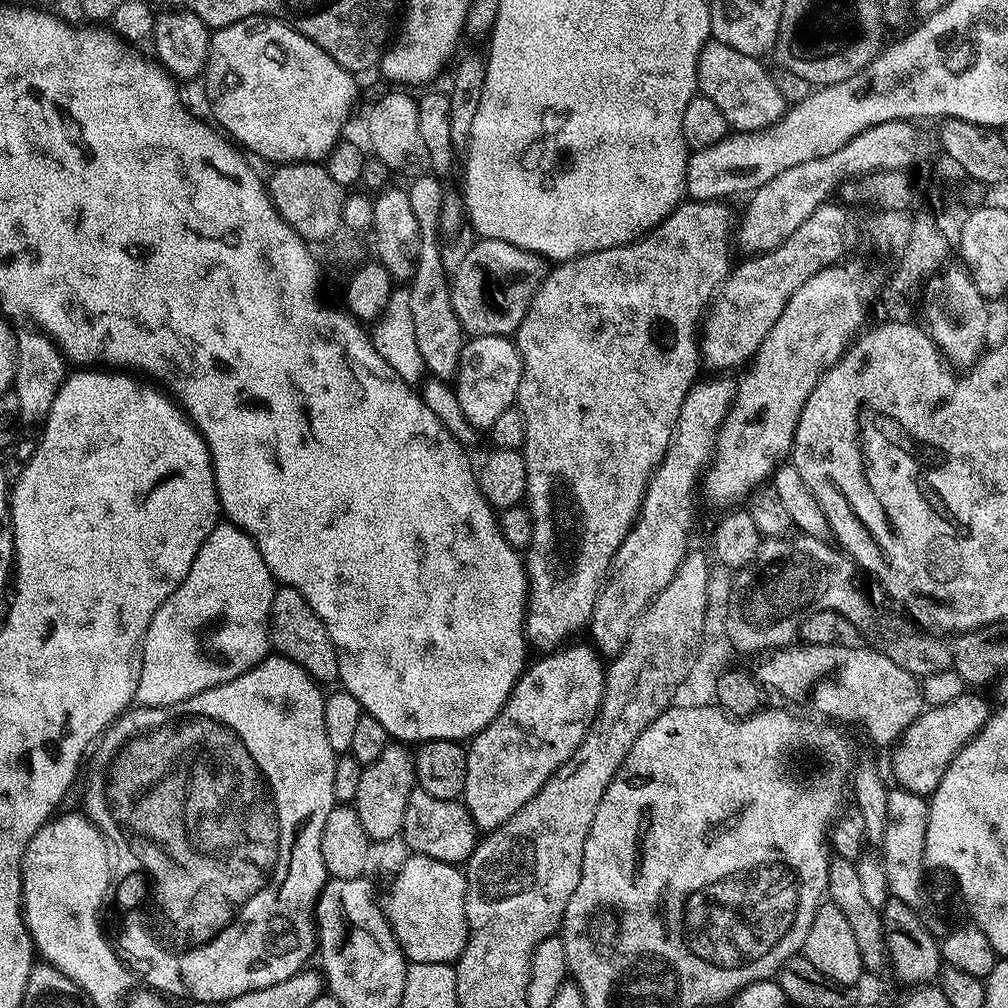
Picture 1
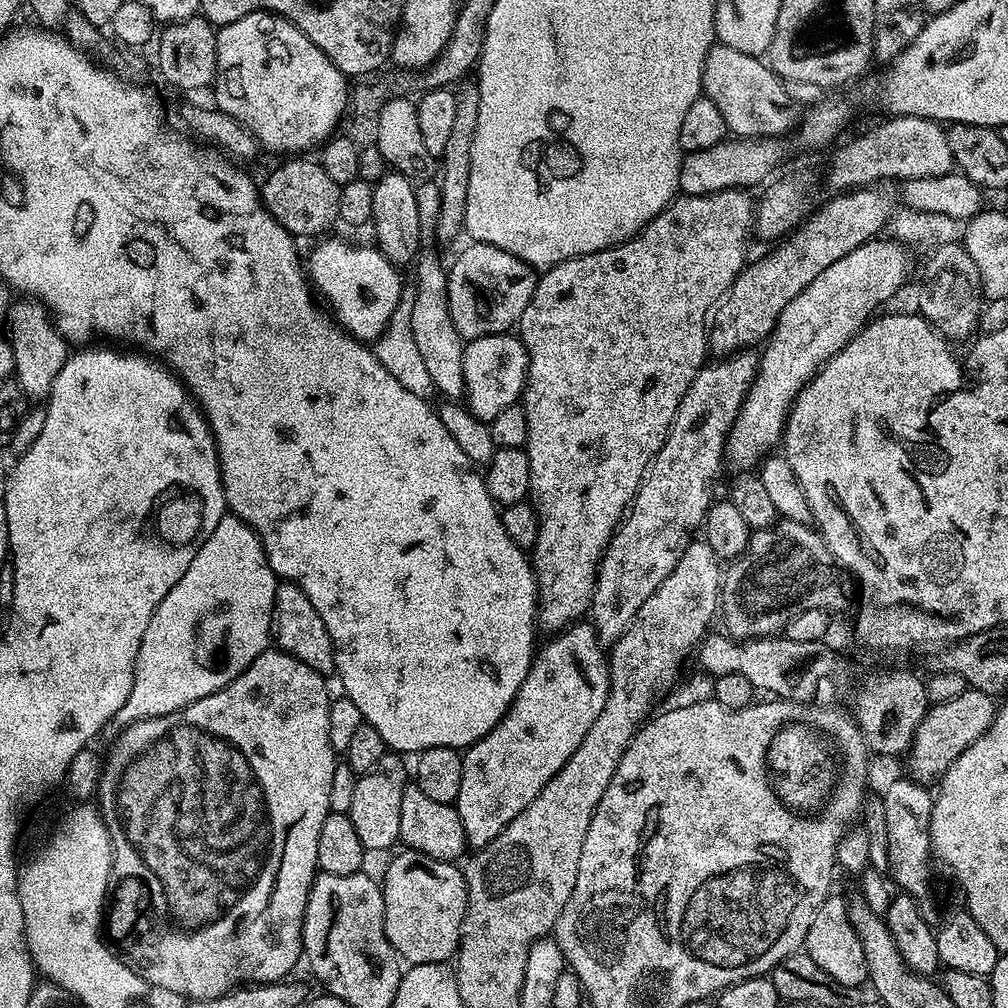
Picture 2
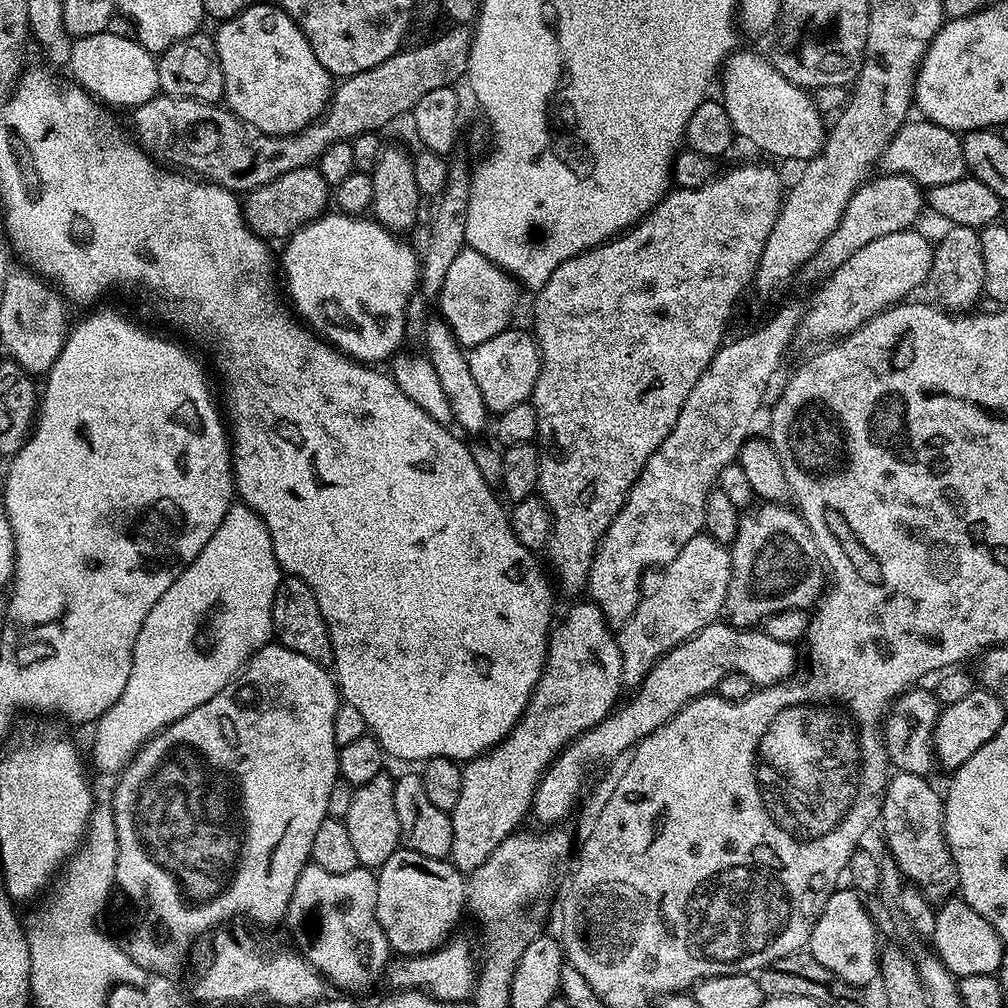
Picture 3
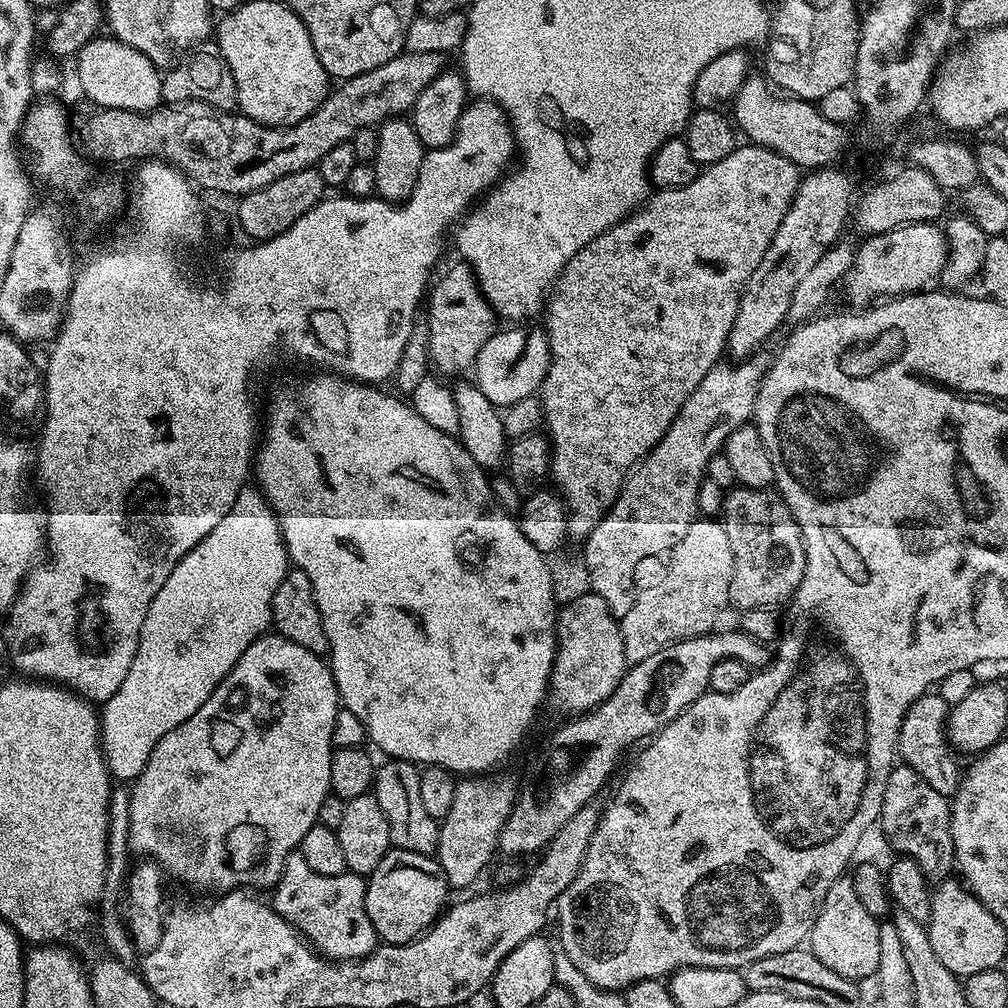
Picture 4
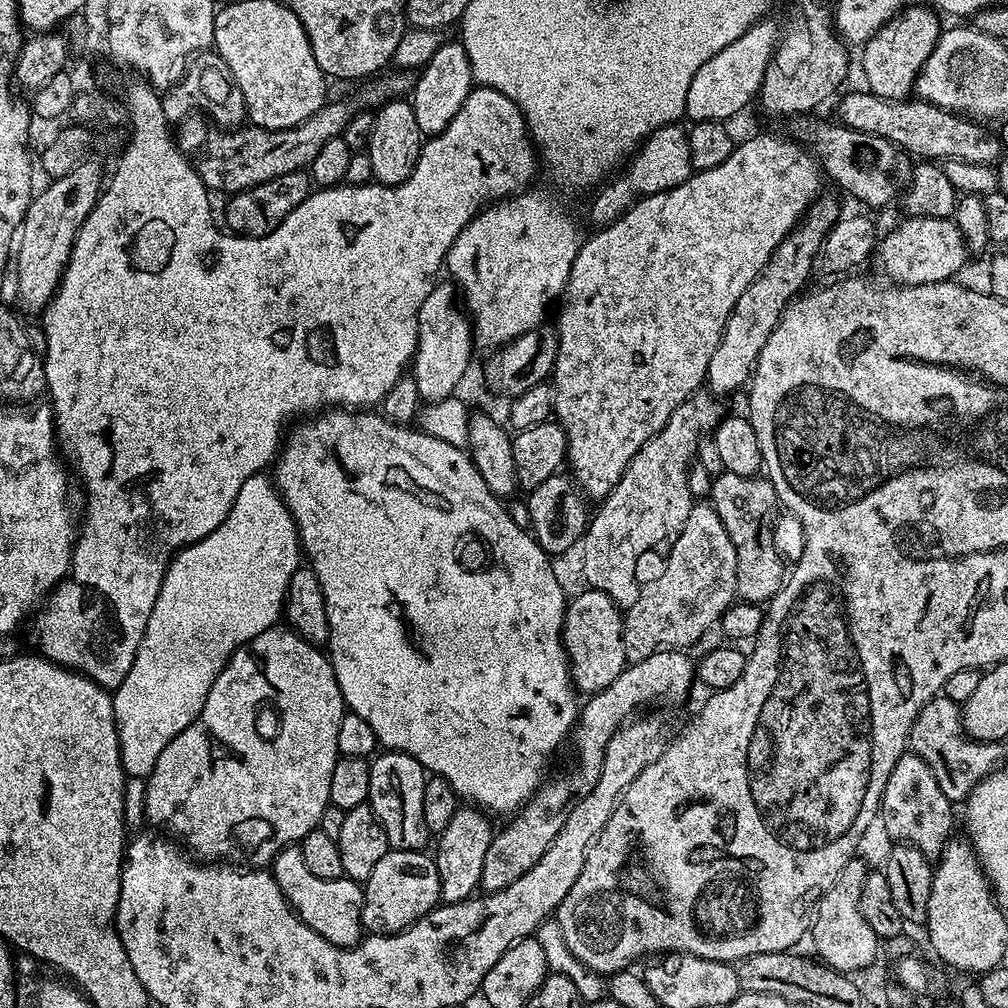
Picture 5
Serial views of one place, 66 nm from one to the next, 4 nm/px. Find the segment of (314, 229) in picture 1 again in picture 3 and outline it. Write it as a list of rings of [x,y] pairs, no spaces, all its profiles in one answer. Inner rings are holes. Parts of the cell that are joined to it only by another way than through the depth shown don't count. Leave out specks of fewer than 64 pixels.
[[[309,166],[290,170],[288,174],[274,178],[274,182],[266,182],[262,186],[258,186],[254,191],[243,197],[244,223],[253,232],[257,232],[265,238],[273,238],[272,236],[287,238],[293,232],[297,232],[299,228],[304,228],[310,222],[314,222],[320,216],[325,215],[329,211],[328,204],[330,208],[330,185],[326,182],[326,178],[322,178],[319,167]]]

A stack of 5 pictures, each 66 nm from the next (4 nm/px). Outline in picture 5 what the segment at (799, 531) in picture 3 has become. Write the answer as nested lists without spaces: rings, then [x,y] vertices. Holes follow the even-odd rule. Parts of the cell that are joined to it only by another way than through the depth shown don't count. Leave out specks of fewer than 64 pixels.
[[[722,471],[712,482],[710,503],[736,547],[736,594],[741,601],[763,605],[784,587],[786,561],[774,546],[772,528],[781,507],[767,475],[743,476]]]

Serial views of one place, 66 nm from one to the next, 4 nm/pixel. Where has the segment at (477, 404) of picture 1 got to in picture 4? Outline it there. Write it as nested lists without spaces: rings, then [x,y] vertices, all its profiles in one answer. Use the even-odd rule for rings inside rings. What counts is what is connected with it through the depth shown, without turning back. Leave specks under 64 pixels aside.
[[[508,326],[505,332],[504,329],[497,330],[476,355],[474,384],[500,410],[510,407],[514,402],[522,402],[522,398],[537,395],[544,387],[552,357],[548,334],[540,326],[524,327],[528,326]]]

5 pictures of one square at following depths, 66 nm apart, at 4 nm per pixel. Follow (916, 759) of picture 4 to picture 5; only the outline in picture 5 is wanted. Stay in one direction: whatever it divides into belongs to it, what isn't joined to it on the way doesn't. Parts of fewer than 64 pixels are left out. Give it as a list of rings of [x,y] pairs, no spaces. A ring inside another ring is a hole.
[[[935,696],[918,714],[914,726],[908,735],[908,748],[930,768],[935,781],[953,802],[963,802],[968,795],[986,778],[1005,763],[1005,745],[1000,742],[970,740],[964,732],[964,718],[961,705],[956,704],[949,696]]]

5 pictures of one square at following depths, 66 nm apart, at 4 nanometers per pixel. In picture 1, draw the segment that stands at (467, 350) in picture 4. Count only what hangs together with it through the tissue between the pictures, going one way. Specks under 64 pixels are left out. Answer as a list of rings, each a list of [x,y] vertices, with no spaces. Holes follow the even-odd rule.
[[[483,238],[475,242],[477,244],[461,258],[456,273],[451,273],[452,309],[469,337],[511,337],[518,330],[534,294],[548,277],[549,261],[510,242]]]

